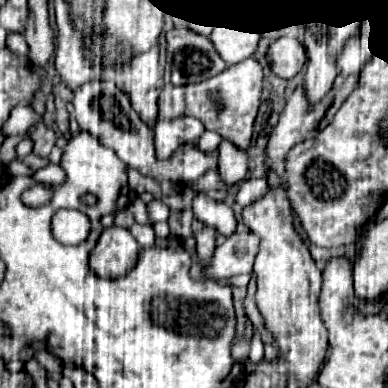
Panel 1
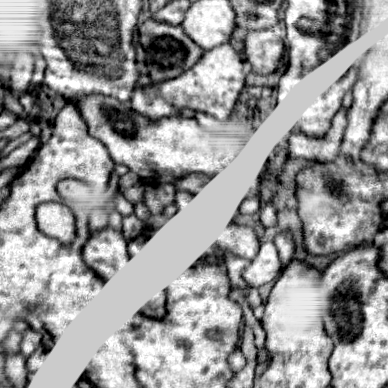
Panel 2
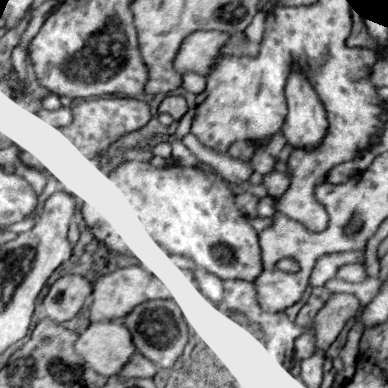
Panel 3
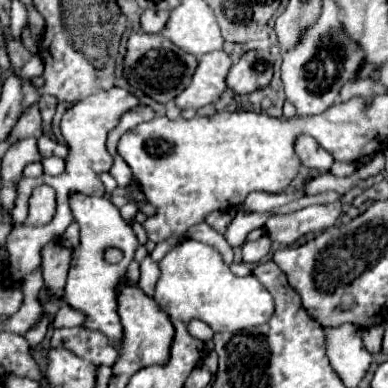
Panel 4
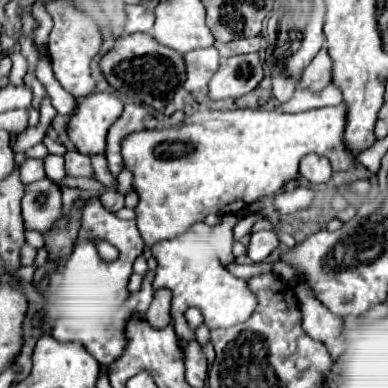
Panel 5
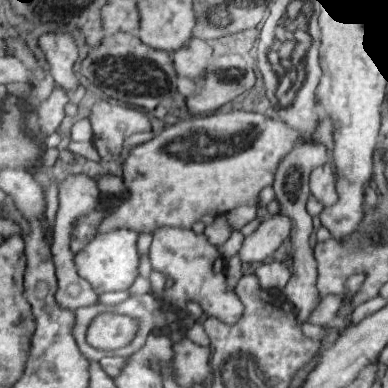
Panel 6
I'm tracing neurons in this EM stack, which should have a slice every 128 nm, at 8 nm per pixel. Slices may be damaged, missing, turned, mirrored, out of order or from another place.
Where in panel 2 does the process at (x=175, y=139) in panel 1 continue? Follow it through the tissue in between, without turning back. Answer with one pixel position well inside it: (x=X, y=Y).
(x=153, y=110)

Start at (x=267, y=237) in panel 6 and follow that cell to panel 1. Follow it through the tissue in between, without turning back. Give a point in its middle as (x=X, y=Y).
(x=237, y=255)

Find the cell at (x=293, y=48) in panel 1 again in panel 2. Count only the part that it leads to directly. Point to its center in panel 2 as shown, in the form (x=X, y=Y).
(x=263, y=49)

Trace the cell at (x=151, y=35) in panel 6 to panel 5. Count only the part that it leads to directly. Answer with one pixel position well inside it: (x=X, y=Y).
(x=181, y=23)

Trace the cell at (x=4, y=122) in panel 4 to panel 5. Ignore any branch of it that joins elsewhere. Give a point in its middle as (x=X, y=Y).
(x=0, y=160)

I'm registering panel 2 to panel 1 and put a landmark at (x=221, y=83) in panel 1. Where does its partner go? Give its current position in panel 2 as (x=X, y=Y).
(x=208, y=72)

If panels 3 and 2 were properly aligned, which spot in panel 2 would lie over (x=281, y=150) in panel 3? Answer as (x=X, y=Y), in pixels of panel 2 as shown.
(x=123, y=241)

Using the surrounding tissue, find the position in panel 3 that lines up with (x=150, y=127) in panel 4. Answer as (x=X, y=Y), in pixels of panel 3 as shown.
(x=216, y=265)

